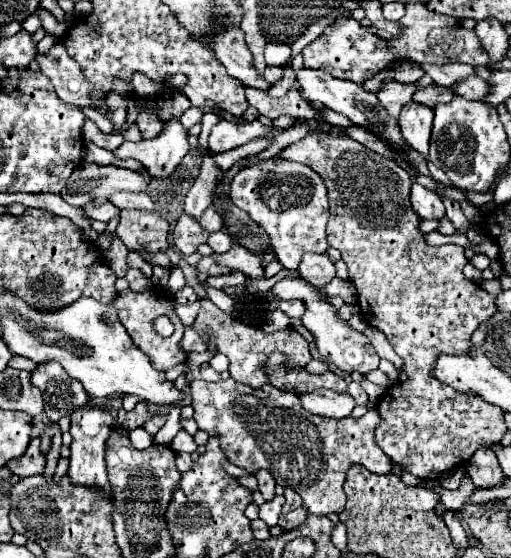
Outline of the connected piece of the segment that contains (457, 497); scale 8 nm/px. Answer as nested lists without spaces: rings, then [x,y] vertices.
[[[467,473],[464,474],[461,486],[457,490],[447,490],[435,482],[428,483],[426,480],[421,480],[419,486],[434,490],[439,495],[440,501],[444,506],[449,510],[454,510],[456,516],[458,516],[460,520],[462,517],[459,508],[469,500],[475,489],[475,486]]]

